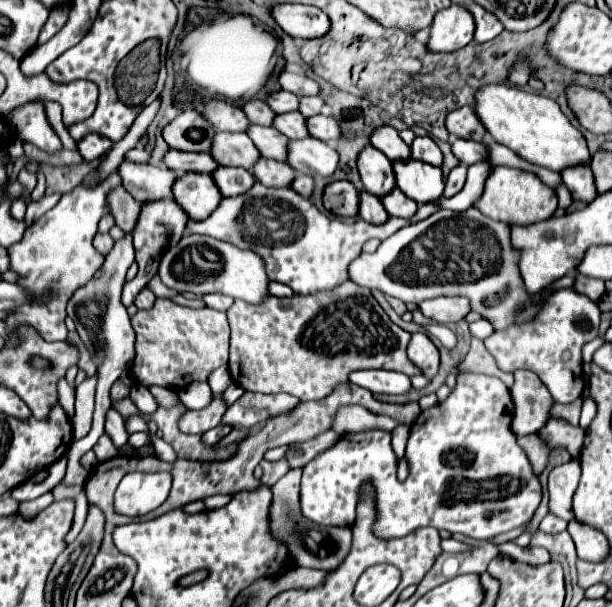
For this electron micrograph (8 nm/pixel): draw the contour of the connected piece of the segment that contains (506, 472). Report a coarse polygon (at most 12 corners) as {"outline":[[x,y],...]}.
{"outline":[[458,376],[410,430],[342,436],[304,468],[300,512],[352,526],[376,486],[380,538],[492,538],[542,488],[506,384]]}

